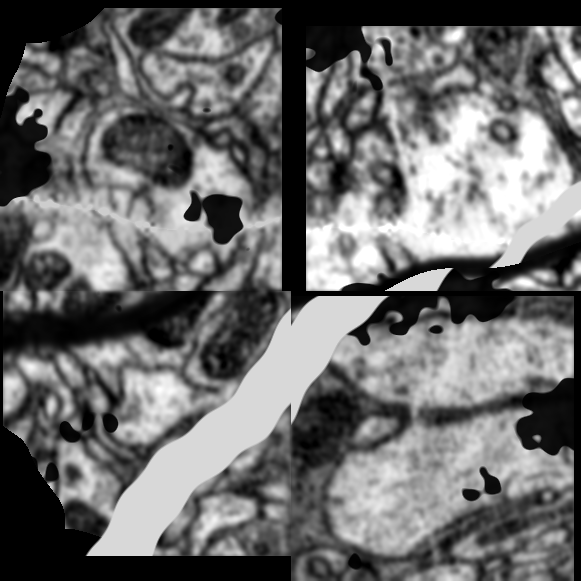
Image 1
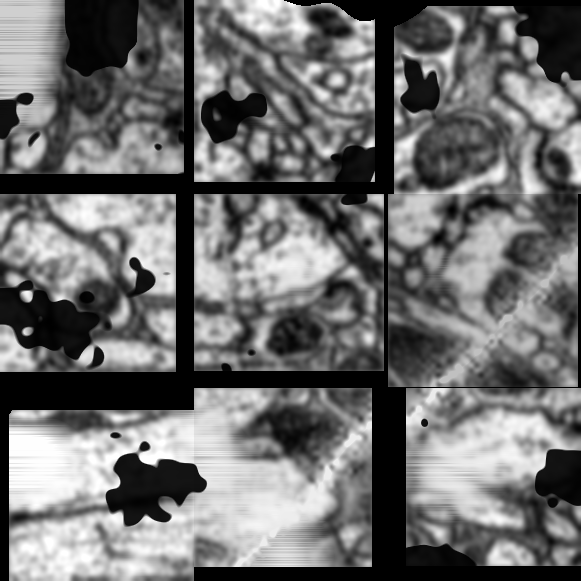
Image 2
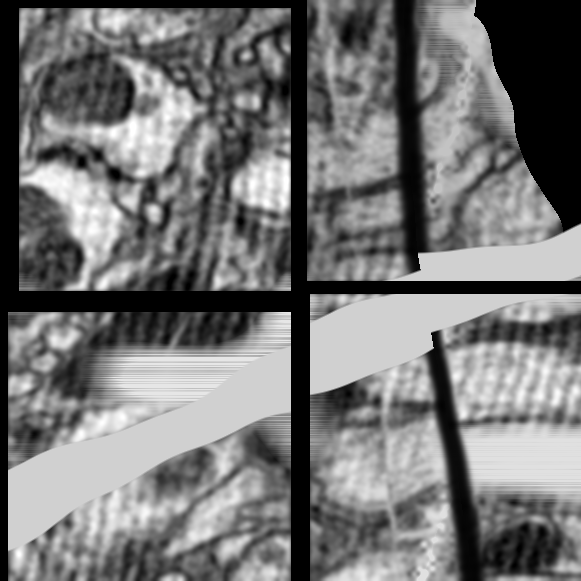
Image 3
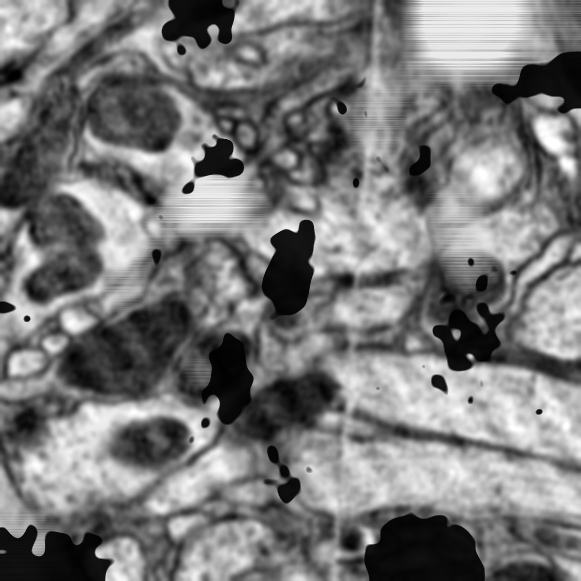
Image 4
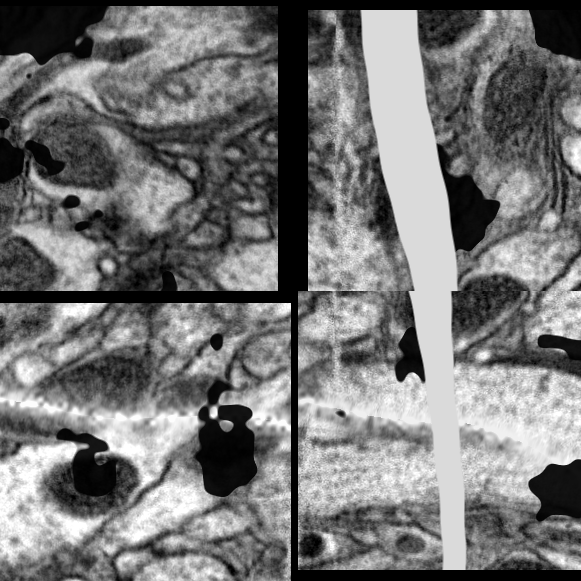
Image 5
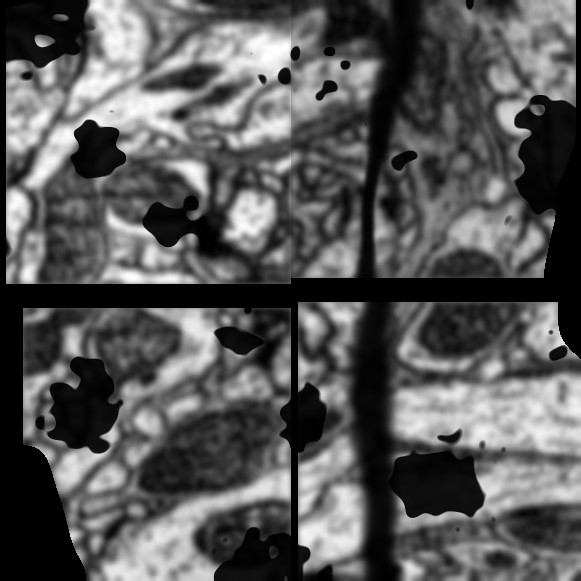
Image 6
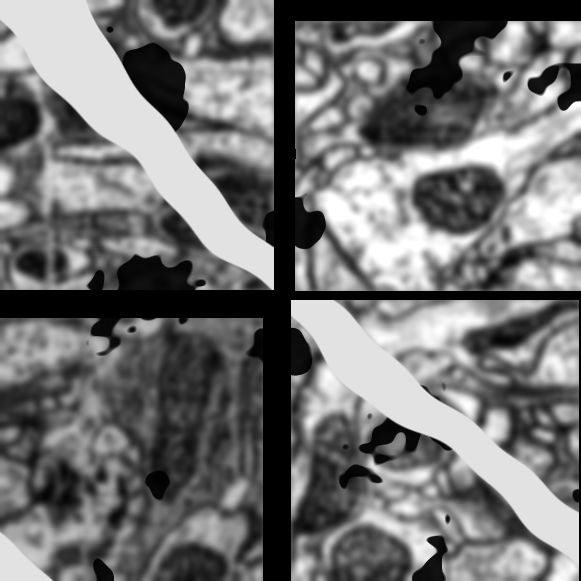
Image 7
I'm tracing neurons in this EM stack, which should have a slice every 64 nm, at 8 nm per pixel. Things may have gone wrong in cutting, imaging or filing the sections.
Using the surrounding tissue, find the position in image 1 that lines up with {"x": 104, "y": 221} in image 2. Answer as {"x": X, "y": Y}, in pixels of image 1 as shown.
{"x": 521, "y": 215}

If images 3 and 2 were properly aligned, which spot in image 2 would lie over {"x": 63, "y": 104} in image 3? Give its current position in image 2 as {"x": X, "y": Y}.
{"x": 484, "y": 161}

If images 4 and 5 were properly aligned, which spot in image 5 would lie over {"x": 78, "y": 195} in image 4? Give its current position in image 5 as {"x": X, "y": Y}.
{"x": 28, "y": 236}

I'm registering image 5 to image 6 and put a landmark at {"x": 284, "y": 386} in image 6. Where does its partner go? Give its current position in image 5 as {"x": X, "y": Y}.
{"x": 156, "y": 346}

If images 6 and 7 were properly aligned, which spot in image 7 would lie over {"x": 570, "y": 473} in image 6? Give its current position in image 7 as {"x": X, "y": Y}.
{"x": 258, "y": 151}

